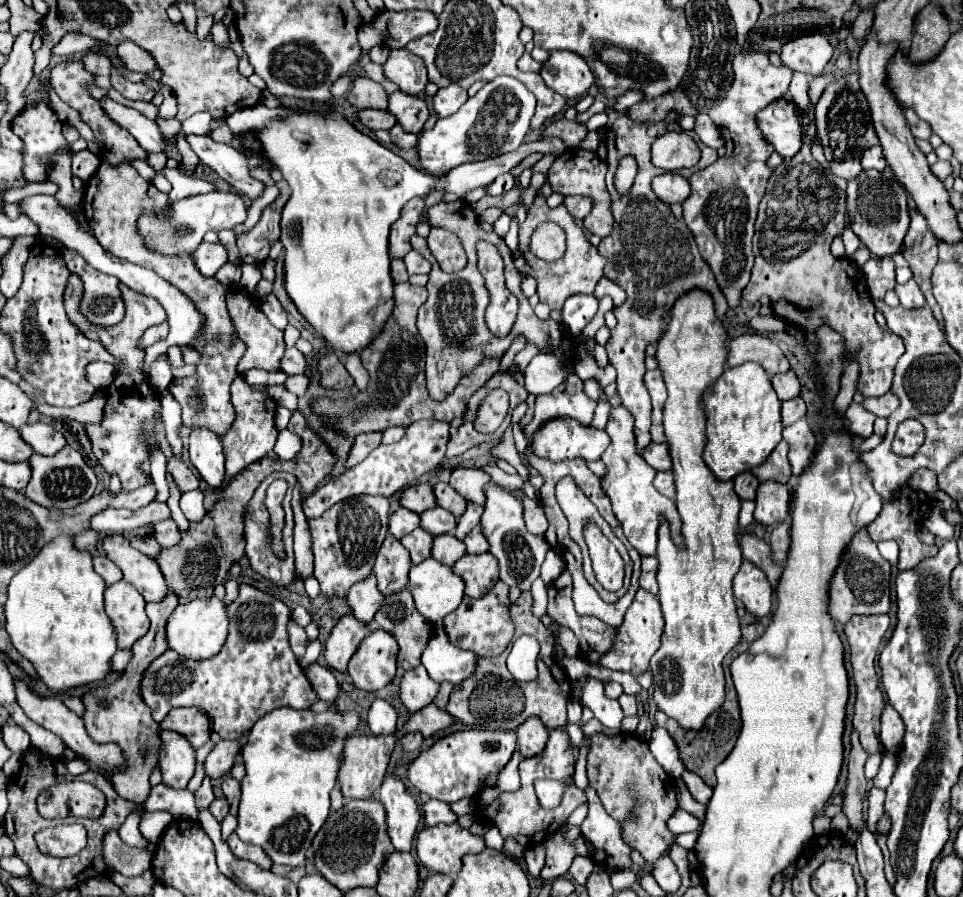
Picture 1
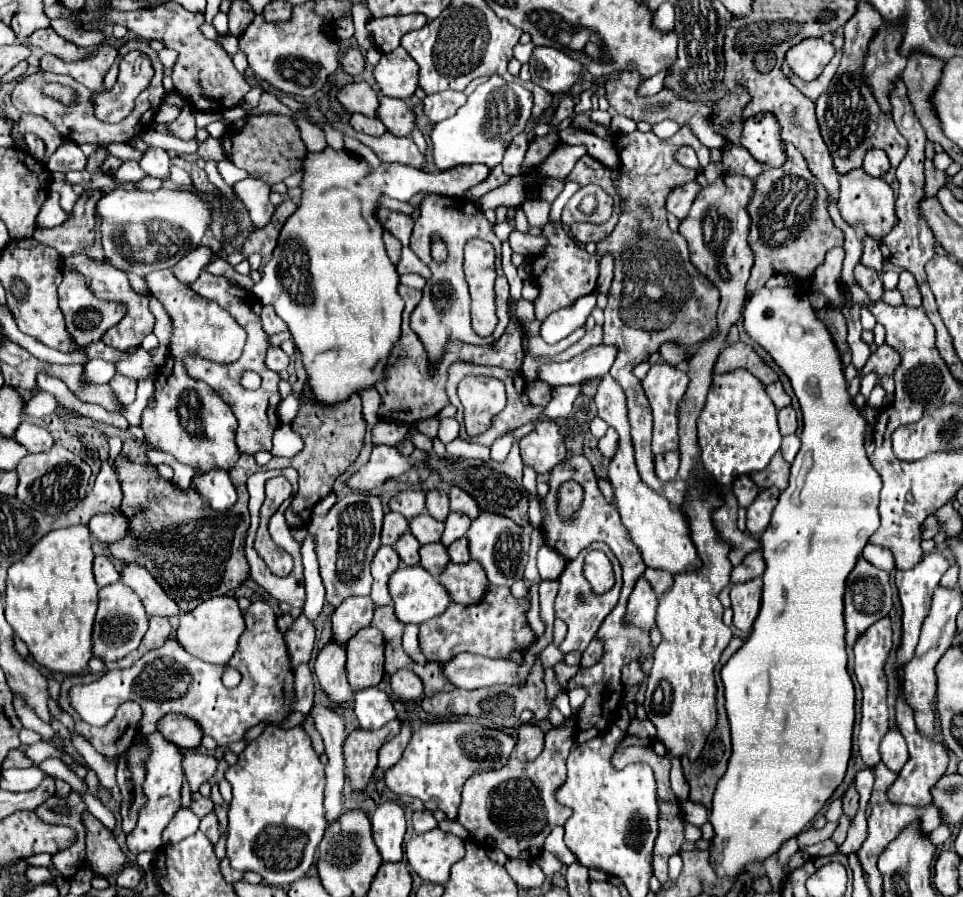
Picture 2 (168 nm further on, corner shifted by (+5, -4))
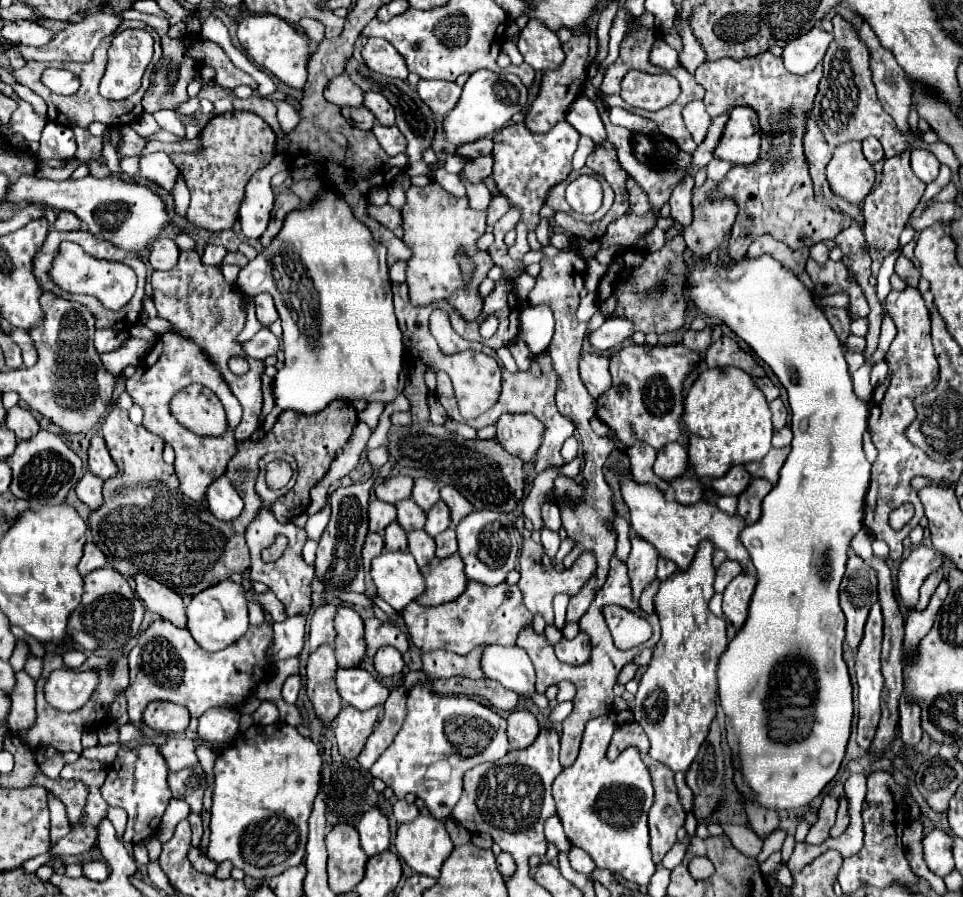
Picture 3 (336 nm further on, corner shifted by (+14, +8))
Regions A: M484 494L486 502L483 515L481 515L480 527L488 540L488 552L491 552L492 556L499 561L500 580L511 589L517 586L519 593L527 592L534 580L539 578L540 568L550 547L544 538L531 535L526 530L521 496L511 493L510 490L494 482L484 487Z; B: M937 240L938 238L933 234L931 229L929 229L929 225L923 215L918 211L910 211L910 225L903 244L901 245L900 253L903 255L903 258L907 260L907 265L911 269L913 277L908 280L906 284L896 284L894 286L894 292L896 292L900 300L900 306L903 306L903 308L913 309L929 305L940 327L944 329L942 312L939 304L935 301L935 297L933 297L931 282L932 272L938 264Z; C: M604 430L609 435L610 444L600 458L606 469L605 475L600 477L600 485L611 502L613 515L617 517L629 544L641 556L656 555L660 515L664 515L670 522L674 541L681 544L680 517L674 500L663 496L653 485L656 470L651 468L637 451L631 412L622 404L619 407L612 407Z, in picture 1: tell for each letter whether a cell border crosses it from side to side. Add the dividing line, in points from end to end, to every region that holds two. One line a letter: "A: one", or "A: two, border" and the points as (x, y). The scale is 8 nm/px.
A: one
B: two, border (912, 278), (924, 295), (926, 304)
C: one

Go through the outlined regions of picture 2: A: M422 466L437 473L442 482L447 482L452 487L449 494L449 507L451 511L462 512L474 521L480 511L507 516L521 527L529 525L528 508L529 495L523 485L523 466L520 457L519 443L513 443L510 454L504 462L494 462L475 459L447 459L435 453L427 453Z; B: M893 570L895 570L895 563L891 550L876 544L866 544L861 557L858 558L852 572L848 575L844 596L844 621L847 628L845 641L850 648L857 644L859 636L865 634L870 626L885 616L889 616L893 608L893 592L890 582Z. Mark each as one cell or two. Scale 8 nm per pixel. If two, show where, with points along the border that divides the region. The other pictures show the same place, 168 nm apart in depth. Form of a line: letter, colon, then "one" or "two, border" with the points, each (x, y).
A: two, border (451, 486), (457, 485), (463, 489), (481, 510)
B: two, border (861, 557), (863, 556), (876, 567), (890, 573)

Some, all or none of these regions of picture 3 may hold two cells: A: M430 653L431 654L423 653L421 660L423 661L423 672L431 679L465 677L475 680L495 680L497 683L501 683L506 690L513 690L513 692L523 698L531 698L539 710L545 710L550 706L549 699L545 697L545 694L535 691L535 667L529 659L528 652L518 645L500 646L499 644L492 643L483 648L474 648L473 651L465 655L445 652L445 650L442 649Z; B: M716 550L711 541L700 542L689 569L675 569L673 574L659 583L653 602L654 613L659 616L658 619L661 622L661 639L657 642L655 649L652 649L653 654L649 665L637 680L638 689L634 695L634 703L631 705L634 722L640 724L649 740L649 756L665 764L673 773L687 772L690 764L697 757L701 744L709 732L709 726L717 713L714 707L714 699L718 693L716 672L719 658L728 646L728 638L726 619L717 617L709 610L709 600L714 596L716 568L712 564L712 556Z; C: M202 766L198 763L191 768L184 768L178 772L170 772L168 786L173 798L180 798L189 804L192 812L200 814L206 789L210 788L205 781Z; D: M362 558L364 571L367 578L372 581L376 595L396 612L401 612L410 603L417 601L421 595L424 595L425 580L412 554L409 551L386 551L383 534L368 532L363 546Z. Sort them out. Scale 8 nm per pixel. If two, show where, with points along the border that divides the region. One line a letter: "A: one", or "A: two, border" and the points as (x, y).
A: two, border (483, 648), (480, 653), (479, 664), (484, 678)
B: one
C: one
D: two, border (385, 551), (382, 551), (371, 561), (368, 575)

